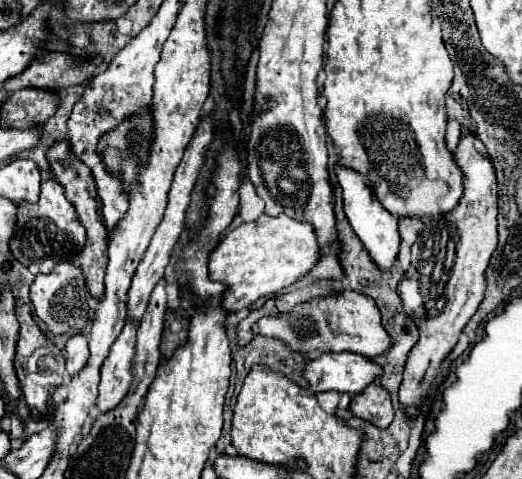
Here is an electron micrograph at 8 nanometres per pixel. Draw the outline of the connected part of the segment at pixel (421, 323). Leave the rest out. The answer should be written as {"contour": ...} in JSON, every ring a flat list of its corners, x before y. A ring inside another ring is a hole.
{"contour":[[461,136,455,160,457,166,461,166,463,172,463,196,451,212,441,216,441,220,431,220,429,226,423,226,419,232,415,244,411,246,411,266,405,272,403,280,399,282,399,296,403,300,405,312,415,320,419,328,419,340,415,348,407,356,405,364,405,374,403,374,403,384,399,388,399,400,405,408,421,408,425,402,429,388,435,384,437,372,441,368,441,362,447,358,451,348,457,344,465,324,469,318,475,314,477,306,483,300,485,292,485,268,489,264,491,254,497,248,497,180,495,180,495,170,491,160,483,158,475,146,473,146,473,136]]}

